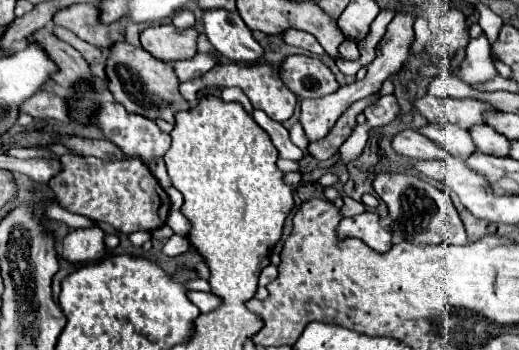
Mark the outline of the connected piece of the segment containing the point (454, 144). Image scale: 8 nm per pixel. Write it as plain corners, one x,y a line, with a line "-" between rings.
426,124
418,132
428,136
430,140
434,140
436,144
440,144
454,158
468,158
476,152
476,146
474,146
468,130
462,130
460,126

